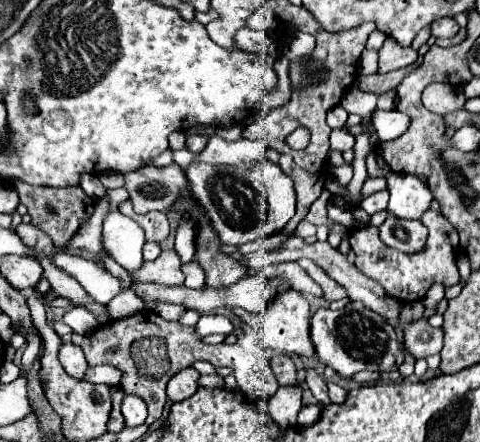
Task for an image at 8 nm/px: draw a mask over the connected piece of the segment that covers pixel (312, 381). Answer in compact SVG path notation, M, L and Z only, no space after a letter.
M305 368L305 384L321 404L329 404L325 380L315 372L315 368Z

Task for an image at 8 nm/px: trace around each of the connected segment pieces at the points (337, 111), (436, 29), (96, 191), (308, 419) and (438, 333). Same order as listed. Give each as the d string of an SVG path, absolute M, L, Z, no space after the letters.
M333 106L329 112L327 112L327 126L329 128L343 128L345 122L347 122L347 110L343 106Z
M439 18L431 24L431 34L435 38L453 38L459 32L459 26L453 18Z
M81 174L81 178L79 178L79 186L81 186L91 198L101 198L101 196L105 194L103 184L101 184L99 178L93 176L93 174Z
M303 406L297 414L299 426L311 426L319 418L319 406Z
M423 318L407 324L403 328L403 334L405 334L405 348L415 358L439 354L443 348L443 328L433 328Z

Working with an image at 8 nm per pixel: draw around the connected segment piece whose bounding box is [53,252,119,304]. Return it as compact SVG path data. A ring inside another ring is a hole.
M57 252L53 256L53 262L59 268L63 268L69 276L73 276L99 304L109 304L115 298L115 294L119 294L119 280L95 262L63 252Z

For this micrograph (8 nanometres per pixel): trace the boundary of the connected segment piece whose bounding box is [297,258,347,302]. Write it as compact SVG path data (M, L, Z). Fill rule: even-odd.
M301 258L301 260L297 260L297 264L313 278L313 282L315 284L319 284L321 286L321 290L323 290L323 298L327 300L327 302L335 302L335 300L341 300L341 298L345 298L347 294L345 294L345 290L335 282L335 280L331 280L313 260L309 260L309 258Z

